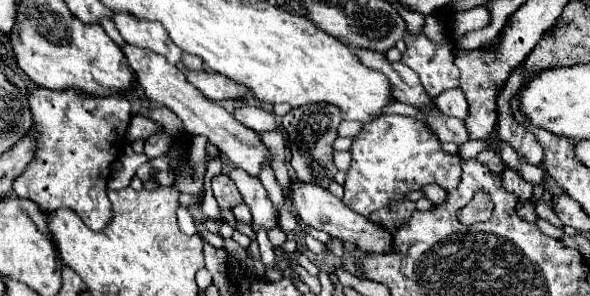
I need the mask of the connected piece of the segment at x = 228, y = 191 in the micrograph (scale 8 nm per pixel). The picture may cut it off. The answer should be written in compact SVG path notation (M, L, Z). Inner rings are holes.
M220 175L220 177L212 179L212 193L214 193L220 207L234 209L236 205L240 205L240 191L234 185L234 181L226 175Z

